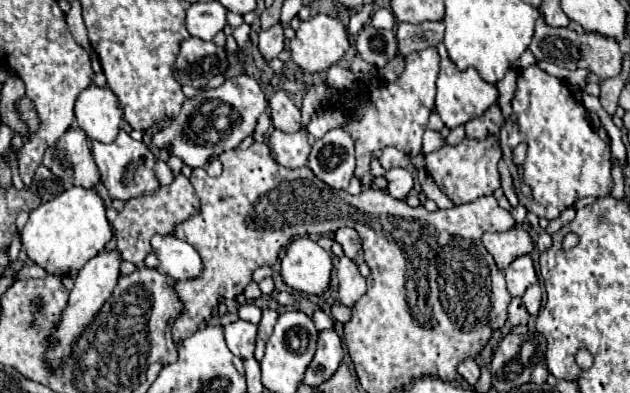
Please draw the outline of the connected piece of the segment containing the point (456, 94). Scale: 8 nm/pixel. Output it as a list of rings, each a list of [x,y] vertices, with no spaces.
[[[450,59],[440,61],[440,73],[438,73],[438,93],[436,93],[436,111],[444,125],[448,129],[456,129],[458,125],[468,123],[474,117],[480,117],[488,107],[492,107],[498,101],[498,89],[496,85],[486,83],[476,69],[458,71],[456,65]]]

